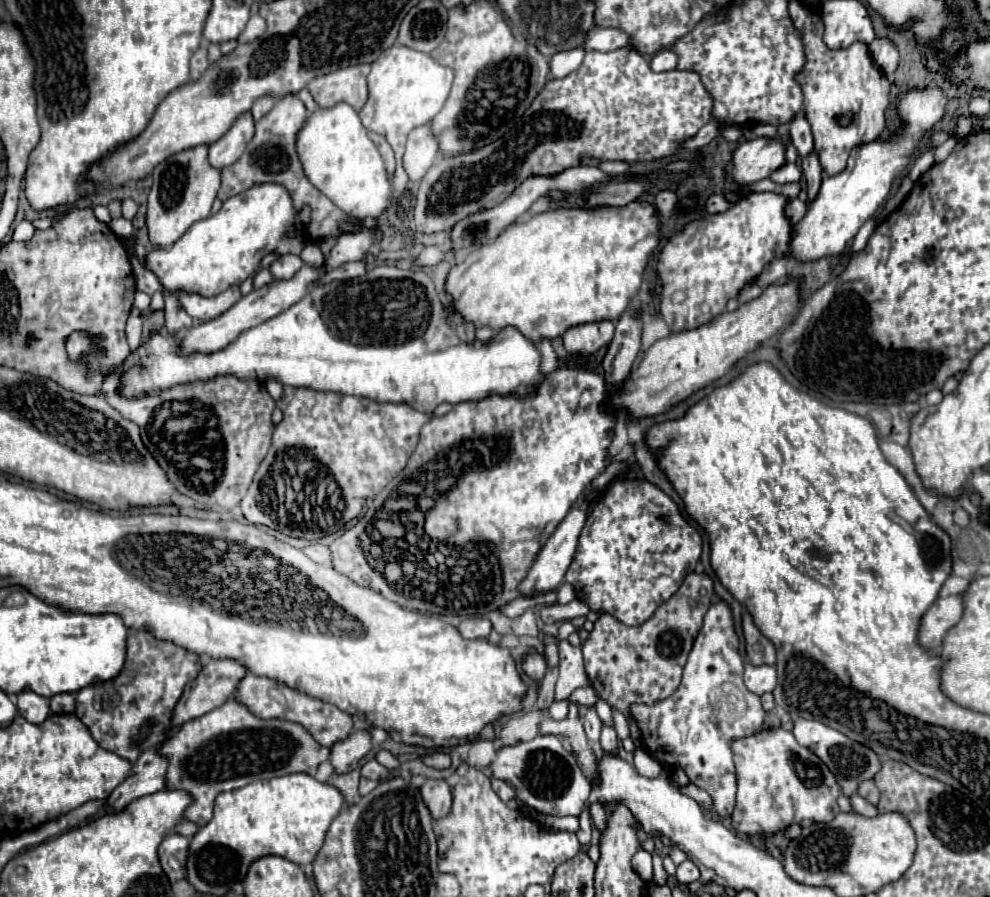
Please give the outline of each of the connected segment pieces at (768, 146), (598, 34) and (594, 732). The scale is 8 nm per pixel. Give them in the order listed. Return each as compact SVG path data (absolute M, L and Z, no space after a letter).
M757 137L743 141L733 153L731 181L737 185L753 185L781 165L785 165L785 145L779 139Z
M593 27L585 35L583 49L585 51L615 51L621 47L629 47L629 37L621 29L605 29Z
M589 707L589 711L585 713L583 727L585 727L585 735L587 735L589 743L595 745L599 741L599 733L601 733L601 721L599 721L599 717L597 717L593 707Z

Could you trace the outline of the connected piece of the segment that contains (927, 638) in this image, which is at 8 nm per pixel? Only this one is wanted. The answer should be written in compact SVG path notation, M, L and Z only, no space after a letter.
M963 595L939 597L921 619L919 643L925 649L935 651L941 645L945 633L961 619L961 615L963 615Z

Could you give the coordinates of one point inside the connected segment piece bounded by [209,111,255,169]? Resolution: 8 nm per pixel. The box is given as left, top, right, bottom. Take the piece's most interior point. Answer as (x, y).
(228, 149)

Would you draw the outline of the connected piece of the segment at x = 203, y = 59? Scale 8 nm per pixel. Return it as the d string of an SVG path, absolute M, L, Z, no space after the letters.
M197 49L197 51L193 53L193 57L191 57L191 79L197 81L197 79L205 73L207 67L209 67L207 51L205 51L205 49Z

